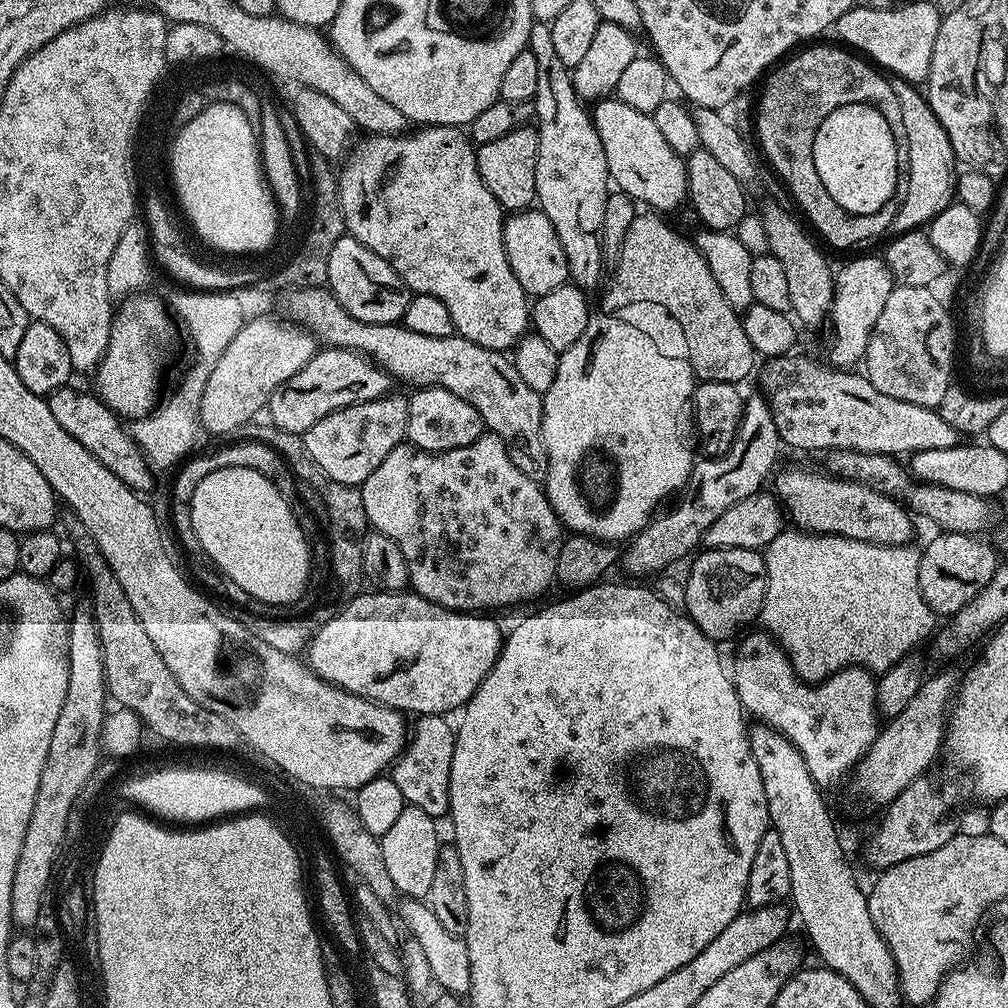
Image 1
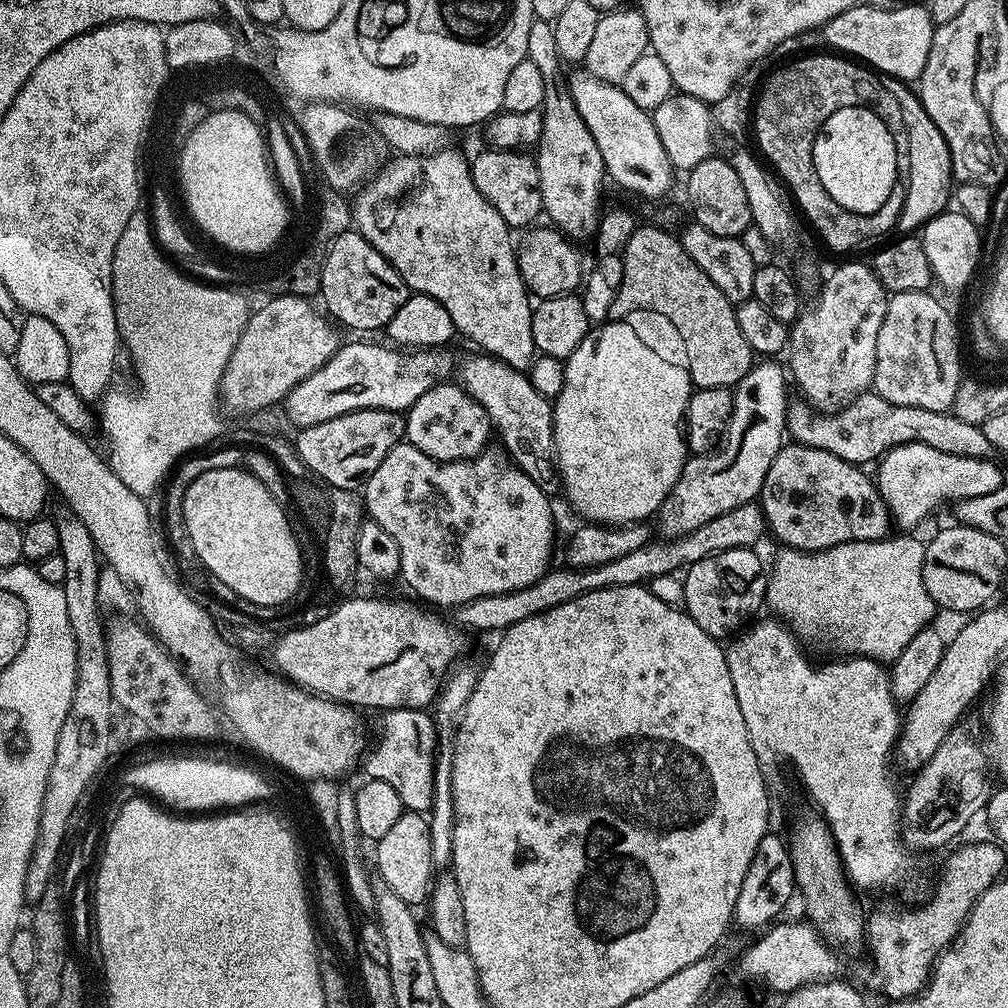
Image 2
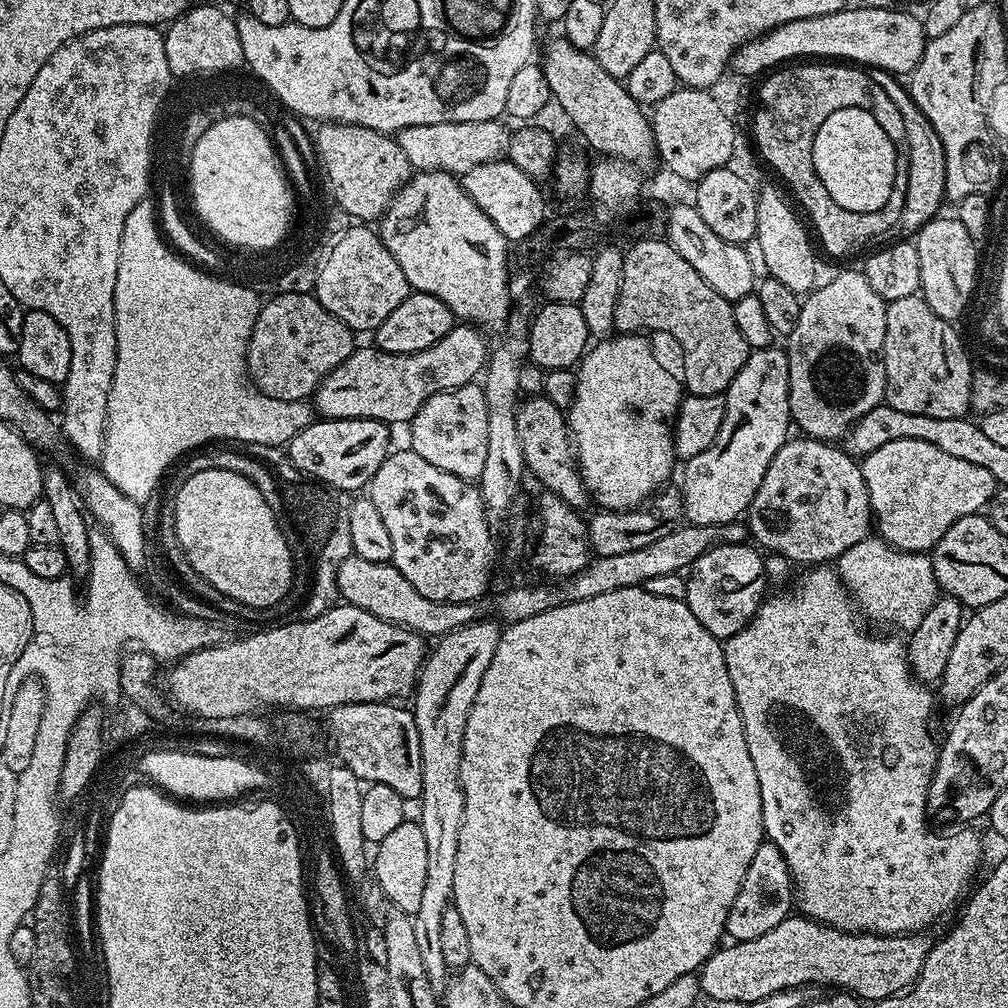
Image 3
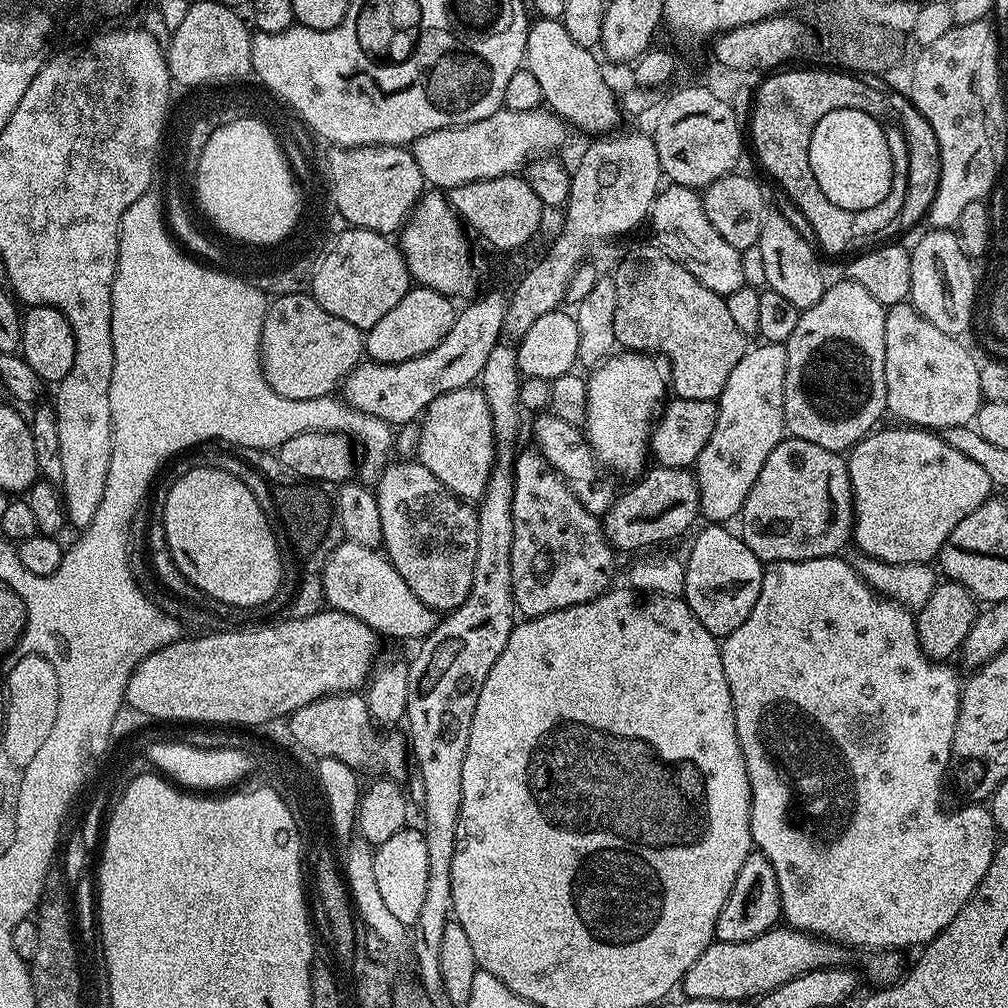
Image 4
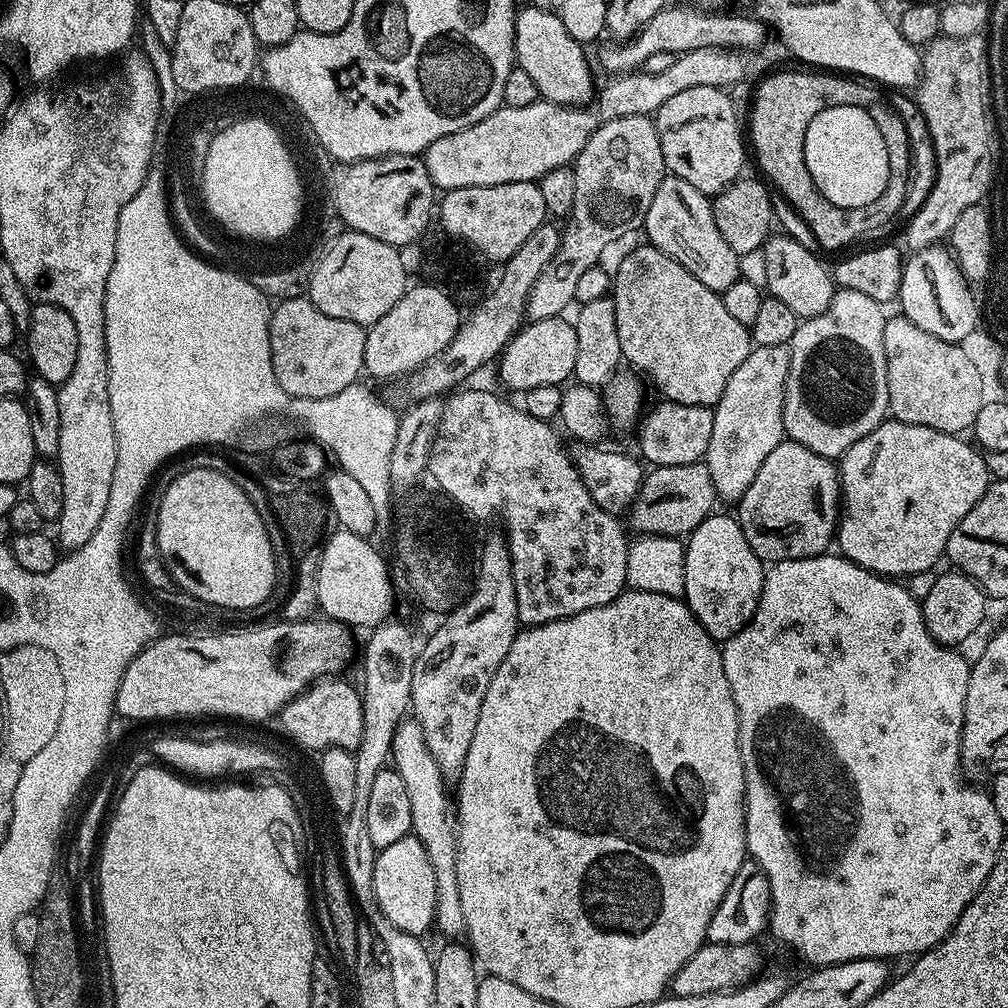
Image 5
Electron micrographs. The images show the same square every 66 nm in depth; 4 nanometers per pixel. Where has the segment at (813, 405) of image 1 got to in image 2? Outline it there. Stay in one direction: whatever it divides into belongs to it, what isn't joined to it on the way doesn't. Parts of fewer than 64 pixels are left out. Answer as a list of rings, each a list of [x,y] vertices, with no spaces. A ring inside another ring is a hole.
[[[875,391],[863,392],[852,403],[835,414],[817,412],[803,399],[796,398],[788,405],[786,432],[797,444],[826,450],[838,458],[857,466],[879,461],[891,448],[903,444],[925,444],[942,450],[942,454],[958,454],[962,458],[989,459],[994,449],[987,440],[983,427],[953,416],[951,411],[918,410],[912,406],[894,406]]]

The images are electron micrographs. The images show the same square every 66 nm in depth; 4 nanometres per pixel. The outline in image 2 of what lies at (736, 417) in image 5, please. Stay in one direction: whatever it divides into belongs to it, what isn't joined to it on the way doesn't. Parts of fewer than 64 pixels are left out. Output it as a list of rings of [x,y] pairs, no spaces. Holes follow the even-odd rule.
[[[764,358],[736,383],[732,393],[732,417],[726,438],[718,447],[703,454],[692,454],[683,461],[683,468],[672,492],[658,513],[665,537],[685,536],[698,526],[706,526],[734,506],[753,503],[766,482],[766,470],[786,443],[786,415],[790,396],[784,393],[786,368],[783,363]]]

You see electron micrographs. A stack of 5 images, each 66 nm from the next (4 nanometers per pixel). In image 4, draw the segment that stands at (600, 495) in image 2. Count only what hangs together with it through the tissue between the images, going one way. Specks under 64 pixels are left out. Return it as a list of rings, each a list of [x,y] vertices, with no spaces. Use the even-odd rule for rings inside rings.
[[[620,350],[591,369],[587,377],[588,401],[582,428],[596,459],[617,477],[639,477],[650,460],[654,417],[665,399],[664,388],[666,392],[665,373],[660,373],[652,359],[643,352]]]

